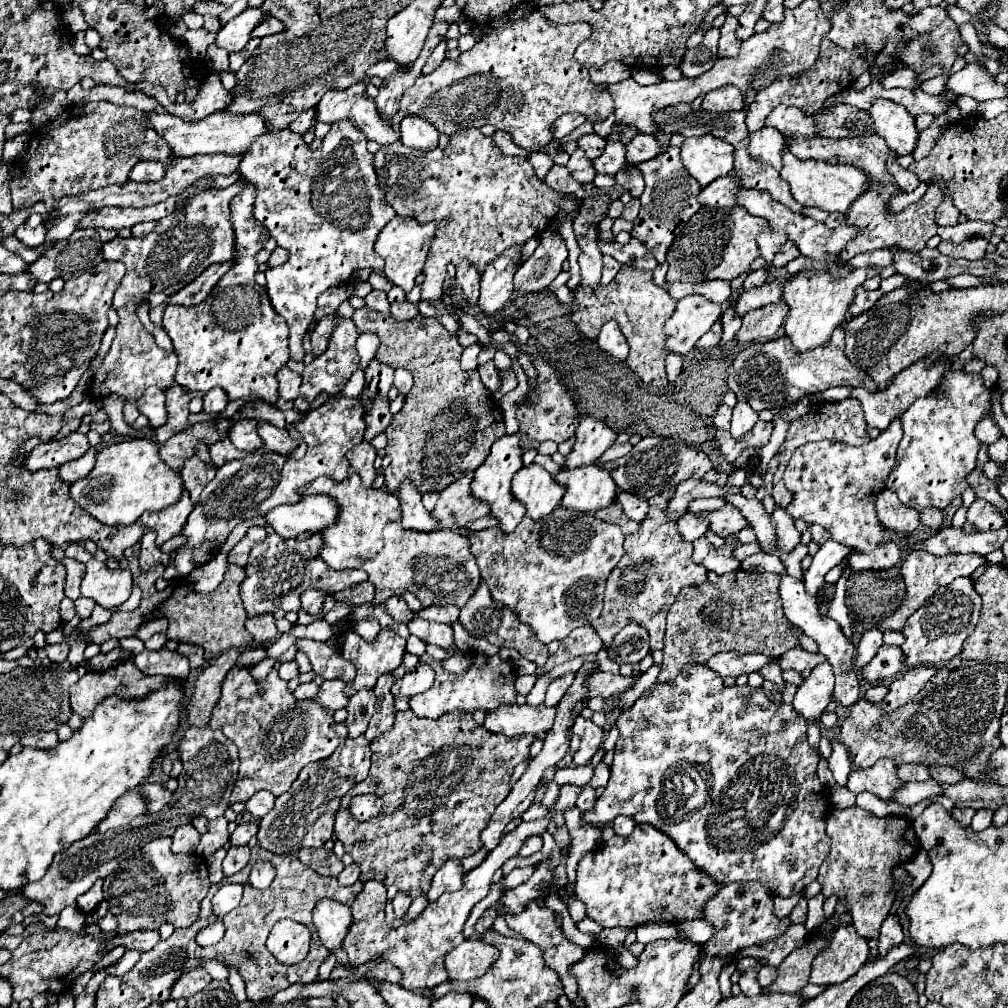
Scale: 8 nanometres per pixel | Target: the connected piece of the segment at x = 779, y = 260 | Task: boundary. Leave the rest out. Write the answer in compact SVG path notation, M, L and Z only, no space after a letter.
M786 242L784 246L782 246L782 250L774 256L774 266L776 268L780 268L780 266L786 266L790 260L794 260L794 258L798 258L800 256L800 252L798 252L798 248L794 246L794 242Z

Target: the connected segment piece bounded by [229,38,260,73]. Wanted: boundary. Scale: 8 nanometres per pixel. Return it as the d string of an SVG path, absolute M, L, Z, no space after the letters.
M252 38L242 50L239 52L230 53L230 64L229 64L229 72L235 73L239 70L240 66L242 66L242 62L248 58L248 56L252 56L252 52L254 52L254 48L258 46L258 38Z

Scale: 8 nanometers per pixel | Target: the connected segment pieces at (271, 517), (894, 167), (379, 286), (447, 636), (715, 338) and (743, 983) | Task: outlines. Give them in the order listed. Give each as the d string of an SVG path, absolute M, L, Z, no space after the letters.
M328 494L304 496L298 504L278 506L266 514L268 526L282 538L296 538L302 532L322 532L336 522L338 502Z
M890 152L890 154L888 154L886 168L888 168L890 176L896 180L896 184L898 184L904 192L912 192L912 190L920 184L918 176L914 176L910 170L906 170L906 168L900 168L900 166L898 166L898 162L896 162L896 154L894 154L894 152Z
M372 272L372 274L370 274L370 278L368 278L368 282L372 284L372 288L374 288L374 290L388 292L388 290L392 288L392 282L390 282L388 278L384 278L382 274L378 274L378 272Z
M418 618L418 620L412 620L408 628L410 628L410 634L418 636L426 644L434 644L444 650L454 648L452 628L448 624L438 624L438 622L428 622L428 620Z
M714 322L714 326L698 340L696 346L698 346L700 350L710 350L710 348L718 346L720 338L722 338L722 324L720 324L720 322Z
M744 972L744 974L740 976L738 986L740 986L742 994L746 994L746 996L758 996L758 994L760 994L760 984L756 982L754 972Z

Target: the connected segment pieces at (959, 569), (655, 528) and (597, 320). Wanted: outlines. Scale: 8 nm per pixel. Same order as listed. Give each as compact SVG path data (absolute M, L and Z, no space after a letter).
M914 550L910 552L904 560L902 560L902 580L906 584L906 594L900 602L900 606L888 614L888 616L882 616L880 620L872 622L870 628L880 628L882 632L888 632L888 630L894 630L894 632L900 632L902 626L906 624L906 618L918 610L918 606L922 606L922 602L926 598L930 598L940 586L946 586L950 584L954 578L958 576L970 576L980 564L984 564L986 558L984 556L976 556L976 554L948 554L948 556L932 556L932 554L926 554L926 552L920 552L920 550Z
M664 490L662 494L650 500L648 516L642 522L620 518L620 528L624 532L624 556L618 566L612 570L606 582L604 592L604 610L598 620L592 622L606 646L610 646L614 634L628 622L634 620L640 626L648 628L650 648L660 650L664 644L664 626L666 614L674 604L682 588L694 588L706 582L706 568L692 562L692 544L682 542L678 536L676 522L666 518L666 502L674 490Z
M623 265L608 286L598 286L596 290L578 288L578 292L574 294L572 318L578 324L580 332L590 340L596 340L604 322L616 320L622 334L626 336L626 340L630 344L630 354L628 354L626 364L636 374L640 374L640 378L646 384L660 388L660 386L668 384L666 368L664 368L664 360L666 360L664 322L672 316L676 304L678 302L674 298L670 298L666 290L662 290L660 286L656 286L652 282L650 270Z

